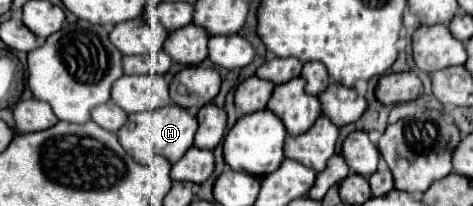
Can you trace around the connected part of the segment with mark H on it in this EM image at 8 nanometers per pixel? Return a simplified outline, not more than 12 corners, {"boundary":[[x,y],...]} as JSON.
{"boundary":[[170,104],[128,114],[116,132],[140,164],[150,150],[174,164],[194,144],[198,122]]}

